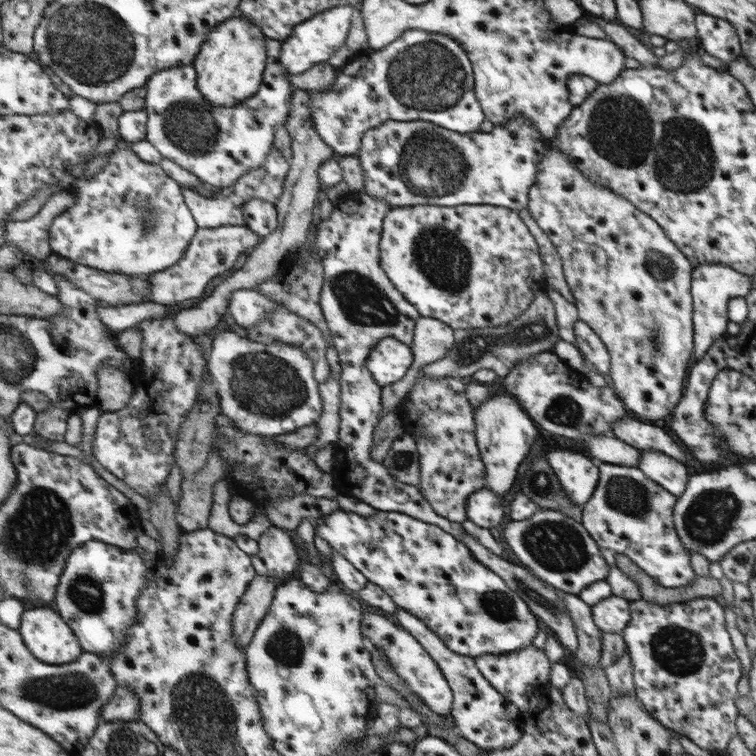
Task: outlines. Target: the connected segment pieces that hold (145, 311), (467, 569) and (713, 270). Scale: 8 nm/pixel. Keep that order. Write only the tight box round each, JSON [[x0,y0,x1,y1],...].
[[99,301,175,334],[313,509,538,658],[691,263,754,361]]

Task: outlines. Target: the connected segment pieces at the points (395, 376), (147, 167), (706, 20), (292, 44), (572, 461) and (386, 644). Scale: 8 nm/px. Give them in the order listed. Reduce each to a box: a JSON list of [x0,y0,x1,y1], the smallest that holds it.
[[366,337,413,388],[50,138,199,277],[697,13,742,72],[278,6,357,74],[546,448,599,507],[364,606,453,717]]

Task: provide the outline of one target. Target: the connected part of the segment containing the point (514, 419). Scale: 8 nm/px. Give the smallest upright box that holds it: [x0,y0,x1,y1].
[476,392,538,497]

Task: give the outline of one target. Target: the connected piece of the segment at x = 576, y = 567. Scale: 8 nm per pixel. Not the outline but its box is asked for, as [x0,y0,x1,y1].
[504,508,611,596]

